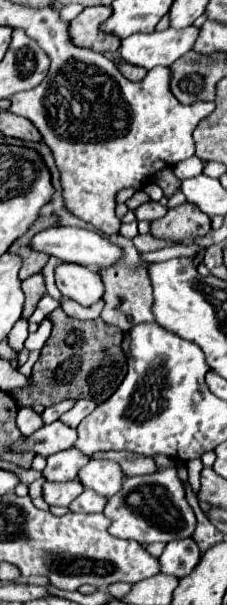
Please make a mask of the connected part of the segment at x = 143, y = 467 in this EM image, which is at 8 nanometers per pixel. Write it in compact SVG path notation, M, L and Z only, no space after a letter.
M96 452L90 458L102 458L102 460L114 460L120 464L124 476L140 476L140 474L152 474L156 472L156 464L152 458L140 458L140 454L128 454L128 452Z

